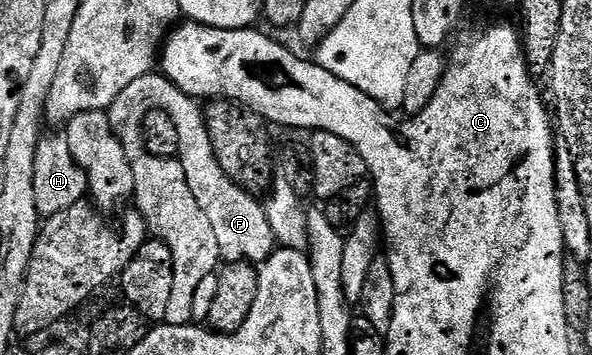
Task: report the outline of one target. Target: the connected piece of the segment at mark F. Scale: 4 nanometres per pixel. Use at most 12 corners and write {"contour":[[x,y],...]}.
{"contour":[[150,89],[177,125],[178,159],[227,262],[277,243],[266,207],[221,168],[204,105]]}

